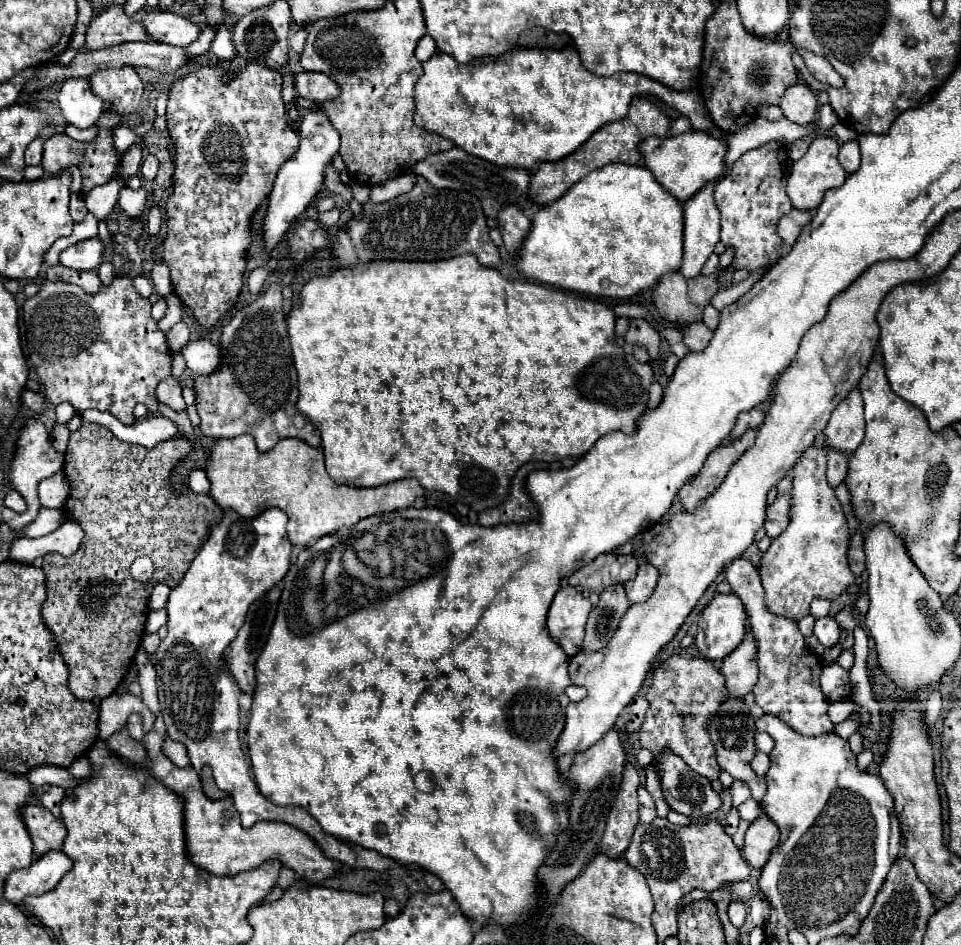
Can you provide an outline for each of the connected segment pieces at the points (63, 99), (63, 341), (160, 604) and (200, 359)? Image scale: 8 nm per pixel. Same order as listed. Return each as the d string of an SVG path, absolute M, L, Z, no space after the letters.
M68 78L58 94L60 110L68 124L76 128L90 128L104 112L104 102L90 90L86 78Z
M114 276L112 284L100 286L96 294L88 294L74 284L42 280L40 292L24 302L22 312L26 324L28 358L50 404L58 406L62 402L70 402L78 414L88 408L110 412L124 424L136 422L134 406L138 402L148 404L152 414L158 410L154 390L158 382L170 376L172 352L166 344L164 332L158 330L156 320L150 314L148 298L142 298L134 290L130 276Z
M156 584L152 594L150 594L150 600L148 600L148 610L164 608L166 600L168 600L168 594L170 594L170 588L166 584Z
M190 340L186 346L178 350L178 354L184 356L186 366L194 374L210 374L214 366L218 366L218 346L210 344L208 340Z

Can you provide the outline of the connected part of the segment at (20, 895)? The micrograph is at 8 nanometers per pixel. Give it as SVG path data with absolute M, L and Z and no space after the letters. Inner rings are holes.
M50 850L32 866L14 870L6 878L4 896L12 904L20 904L26 896L40 896L52 890L62 876L72 868L72 860L62 850Z

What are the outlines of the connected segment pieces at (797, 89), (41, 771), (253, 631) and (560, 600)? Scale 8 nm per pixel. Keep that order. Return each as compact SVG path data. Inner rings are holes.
M802 82L788 86L780 98L780 108L784 116L796 124L806 124L816 120L818 102L816 94Z
M38 766L34 770L30 770L26 774L26 778L34 784L34 786L44 786L44 784L56 784L56 786L62 786L64 790L72 790L78 780L72 778L64 768L58 768L58 766Z
M274 586L272 590L268 590L262 598L258 598L258 602L254 602L254 606L250 606L248 610L248 616L246 616L246 622L244 626L240 628L238 636L232 640L232 644L224 650L224 660L226 660L226 666L230 668L232 676L236 678L238 686L242 692L254 692L256 688L256 678L254 678L254 664L262 652L262 648L266 646L266 640L268 640L268 634L272 630L272 624L274 624L274 616L276 616L276 608L278 608L278 600L280 600L280 594L282 594L282 588L280 586Z
M562 586L552 600L548 610L548 630L570 658L582 650L584 626L590 610L590 600L572 586Z

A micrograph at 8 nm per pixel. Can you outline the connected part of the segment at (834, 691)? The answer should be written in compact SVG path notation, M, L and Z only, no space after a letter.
M836 662L822 666L820 686L822 686L822 692L824 692L826 700L842 698L842 696L852 696L852 686L850 686L848 672L842 670Z

